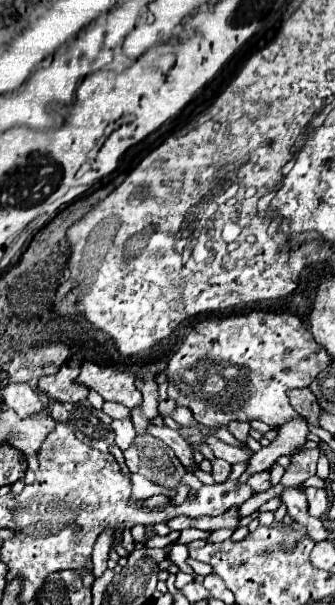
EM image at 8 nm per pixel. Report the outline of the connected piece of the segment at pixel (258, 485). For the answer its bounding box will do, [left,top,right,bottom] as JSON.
[249,472,269,494]

